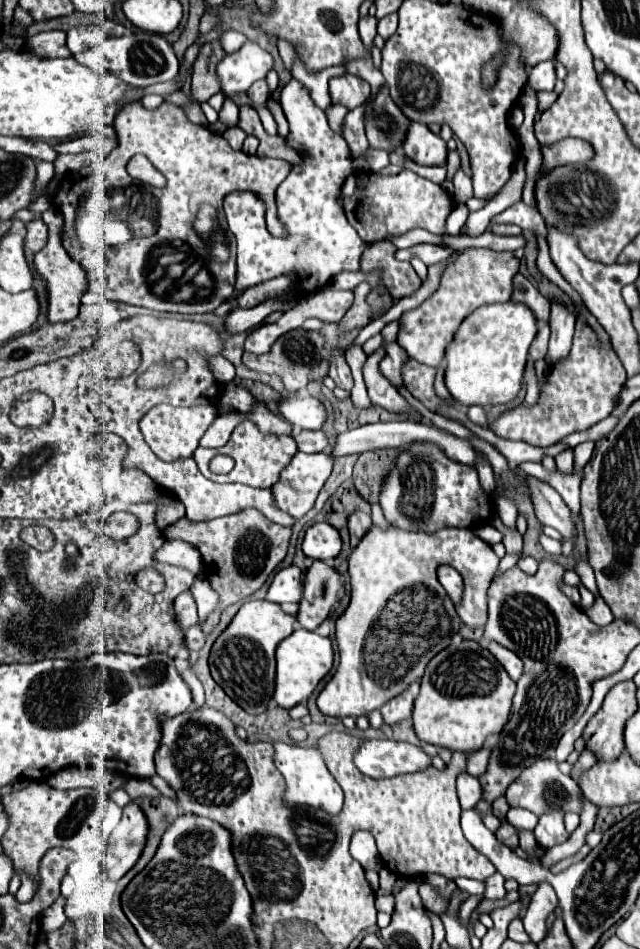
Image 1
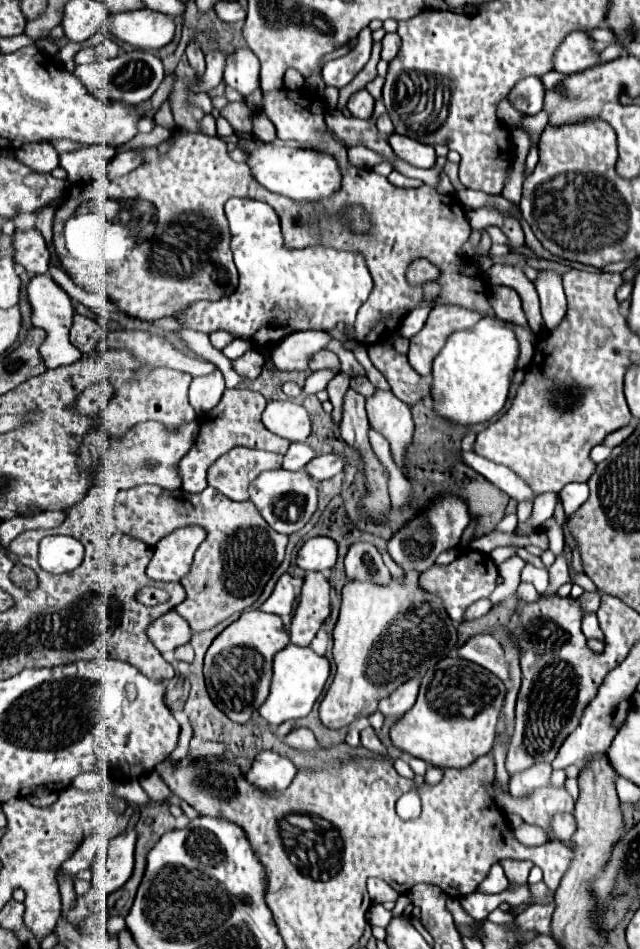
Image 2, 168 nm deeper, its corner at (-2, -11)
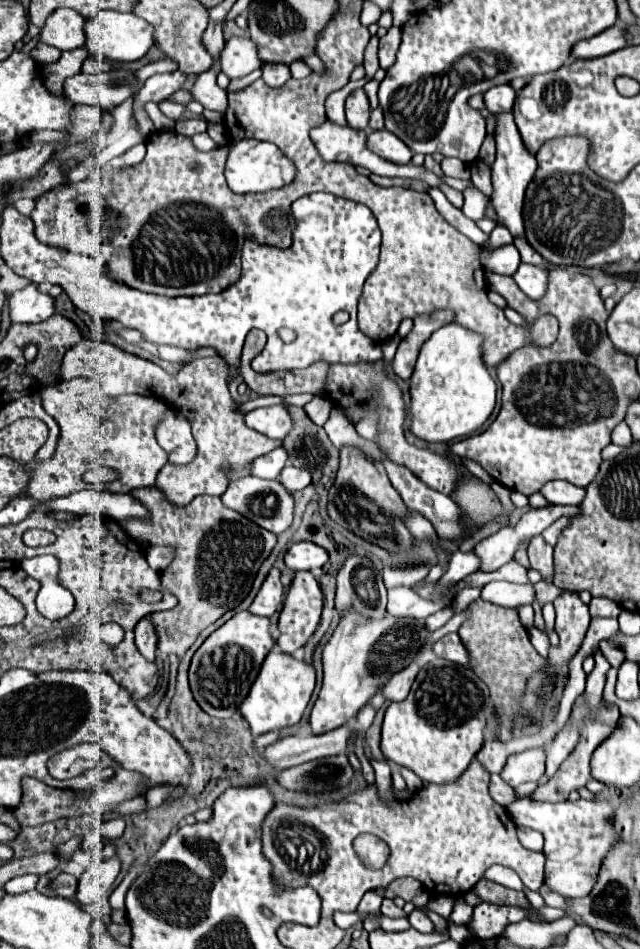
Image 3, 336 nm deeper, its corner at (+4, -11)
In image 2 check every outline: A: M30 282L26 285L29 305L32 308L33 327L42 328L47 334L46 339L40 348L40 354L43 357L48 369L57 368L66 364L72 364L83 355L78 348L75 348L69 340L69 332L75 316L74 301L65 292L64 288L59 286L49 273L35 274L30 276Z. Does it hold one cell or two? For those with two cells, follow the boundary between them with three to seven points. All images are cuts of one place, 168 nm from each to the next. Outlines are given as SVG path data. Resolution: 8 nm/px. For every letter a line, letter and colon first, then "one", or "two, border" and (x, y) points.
A: one

